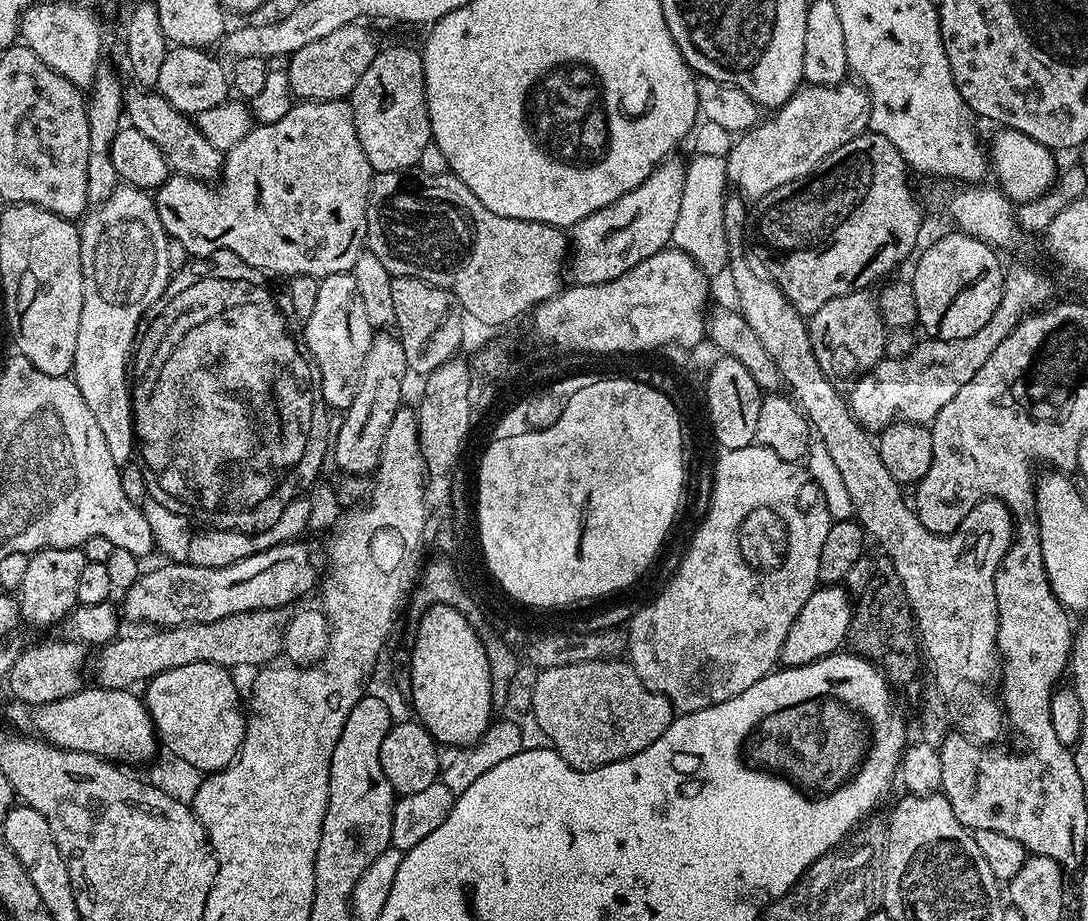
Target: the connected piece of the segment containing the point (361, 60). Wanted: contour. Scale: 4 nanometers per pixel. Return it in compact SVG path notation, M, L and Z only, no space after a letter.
M346 23L321 40L310 42L291 53L288 73L293 97L301 101L343 100L351 97L354 86L358 86L358 78L366 74L366 66L374 62L378 51L378 44L372 41L371 34L360 24L363 23Z

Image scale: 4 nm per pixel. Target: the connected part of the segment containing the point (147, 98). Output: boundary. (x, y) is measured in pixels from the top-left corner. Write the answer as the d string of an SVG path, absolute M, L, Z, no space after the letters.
M129 87L124 92L124 106L127 123L146 134L146 138L150 138L150 142L162 150L173 173L205 182L217 179L222 170L222 154L217 148L212 148L195 123L185 113L170 106L170 102L159 91Z

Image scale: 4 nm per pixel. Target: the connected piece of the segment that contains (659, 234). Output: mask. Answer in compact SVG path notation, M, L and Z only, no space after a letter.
M676 154L669 156L648 175L646 182L630 190L630 194L622 194L622 198L610 206L575 224L570 232L570 244L574 249L570 270L572 268L576 274L577 283L607 284L638 266L638 262L646 262L650 254L658 254L672 244L686 182L686 164L678 157Z

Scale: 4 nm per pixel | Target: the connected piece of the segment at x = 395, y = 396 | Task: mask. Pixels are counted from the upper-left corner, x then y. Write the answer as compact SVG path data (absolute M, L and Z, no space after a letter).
M388 330L377 331L372 337L372 345L362 366L354 402L350 402L350 406L343 413L344 421L336 432L336 444L334 440L334 447L330 452L331 459L332 456L336 459L337 466L346 472L344 474L357 478L375 473L380 462L384 435L396 413L401 411L400 399L404 396L404 379L409 379L409 376L406 350L399 335Z

